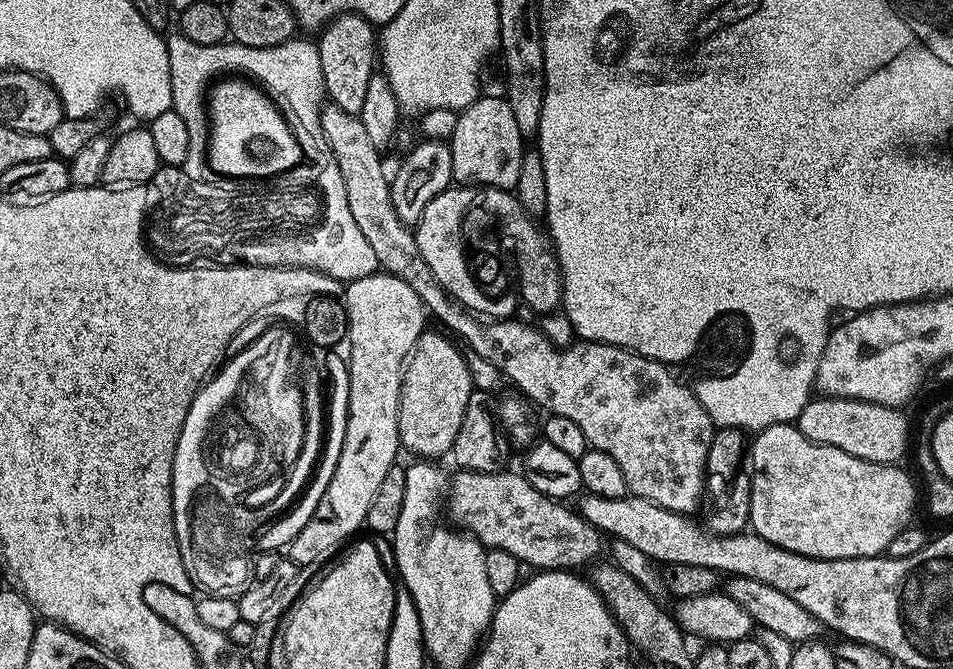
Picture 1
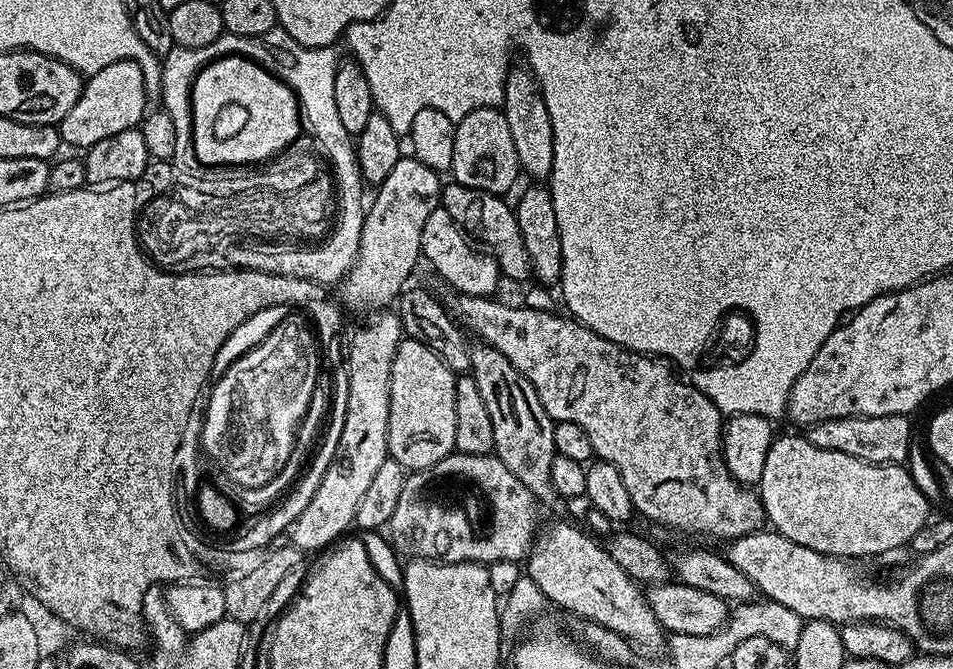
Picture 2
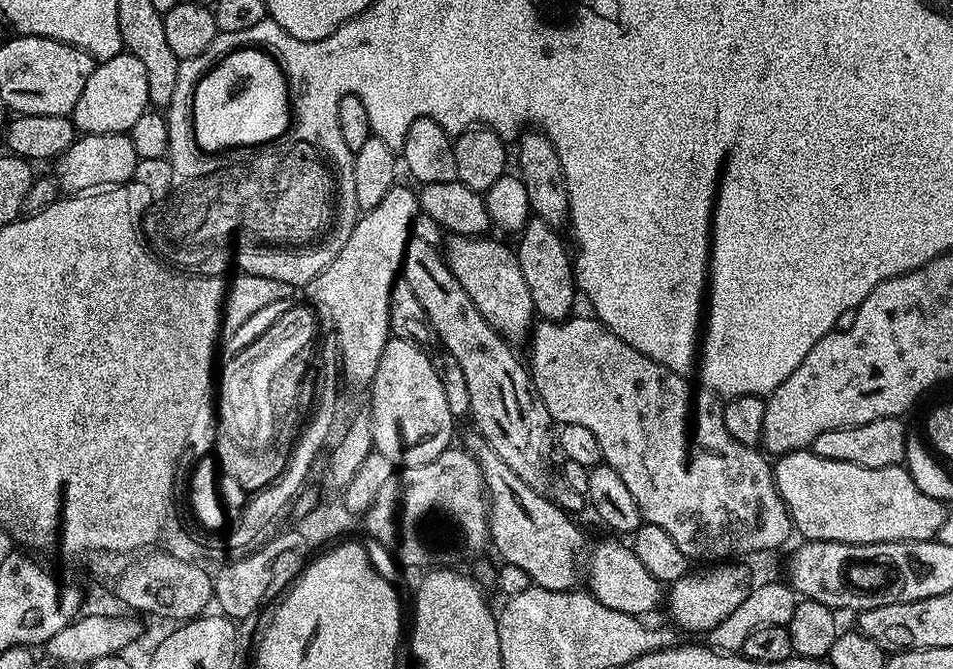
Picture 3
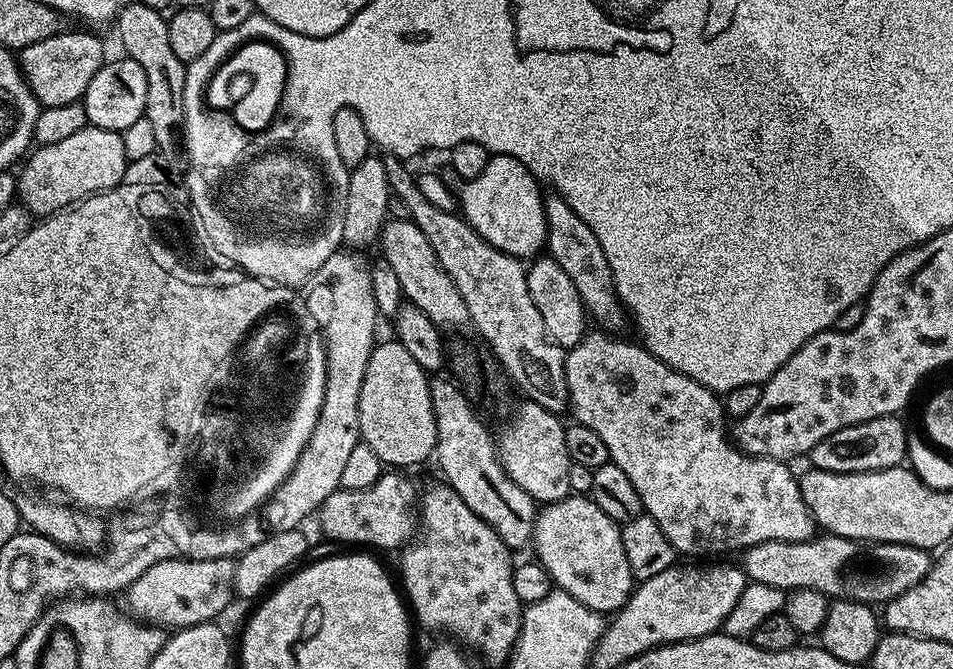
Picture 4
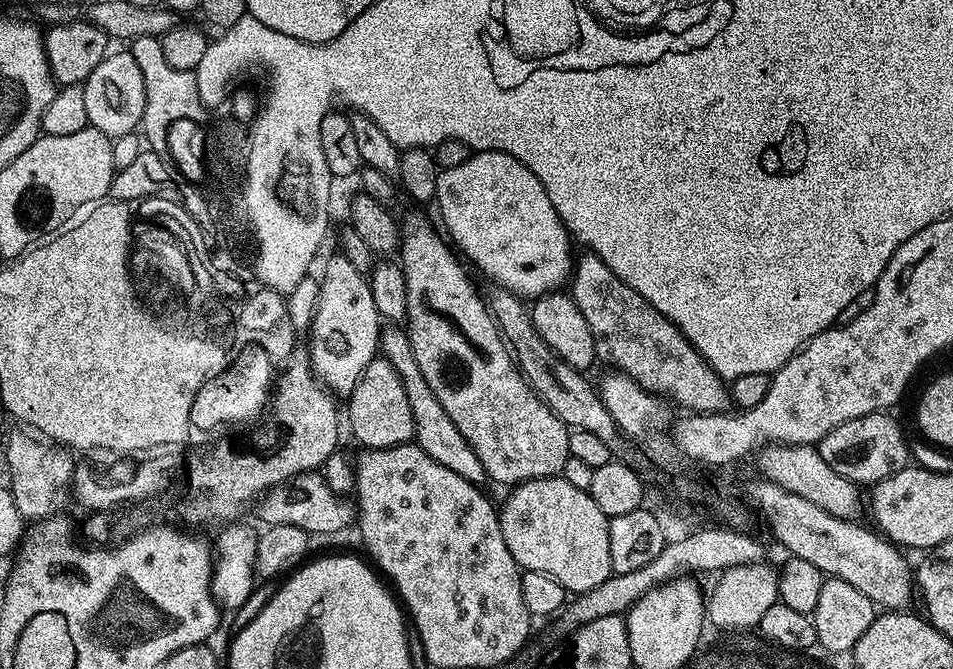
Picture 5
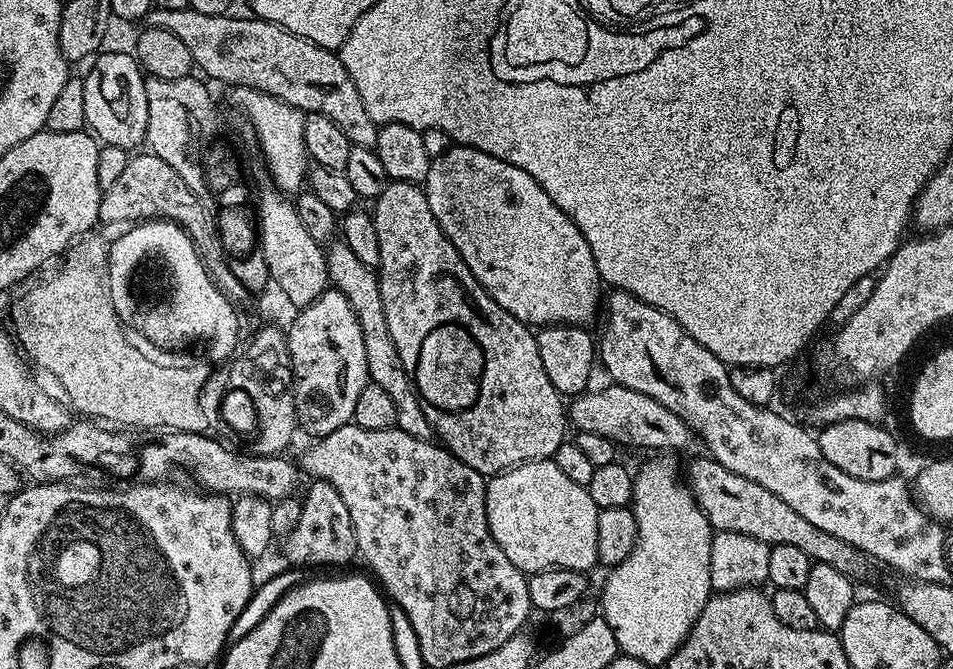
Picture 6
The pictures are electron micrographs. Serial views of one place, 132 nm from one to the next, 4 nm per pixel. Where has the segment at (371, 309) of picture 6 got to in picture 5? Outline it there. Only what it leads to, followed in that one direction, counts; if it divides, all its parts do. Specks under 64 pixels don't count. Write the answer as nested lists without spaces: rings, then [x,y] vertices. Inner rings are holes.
[[[388,326],[381,331],[379,351],[383,359],[388,361],[389,366],[402,378],[402,386],[406,386],[406,398],[410,398],[410,414],[414,414],[414,430],[416,431],[414,442],[434,462],[446,466],[446,470],[454,470],[454,474],[462,474],[472,484],[483,485],[486,477],[482,462],[478,462],[478,454],[470,450],[470,442],[462,438],[462,433],[458,431],[458,426],[454,426],[454,421],[450,419],[450,414],[442,410],[442,402],[434,396],[434,390],[430,390],[429,383],[422,376],[422,369],[418,366],[417,359],[414,358],[414,350],[410,350],[410,338],[407,331],[400,332],[396,326]]]

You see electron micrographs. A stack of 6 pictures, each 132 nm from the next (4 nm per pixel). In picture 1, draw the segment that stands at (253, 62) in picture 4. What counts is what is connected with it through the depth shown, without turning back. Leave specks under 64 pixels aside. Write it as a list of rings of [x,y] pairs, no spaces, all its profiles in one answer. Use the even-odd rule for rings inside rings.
[[[244,78],[221,80],[224,80],[221,84],[216,82],[211,85],[206,96],[210,125],[206,153],[208,168],[217,176],[239,182],[244,180],[243,176],[275,178],[287,172],[293,165],[288,160],[280,160],[280,156],[288,156],[288,148],[302,148],[302,144],[292,133],[293,125],[288,125],[283,114],[272,105],[273,97]]]

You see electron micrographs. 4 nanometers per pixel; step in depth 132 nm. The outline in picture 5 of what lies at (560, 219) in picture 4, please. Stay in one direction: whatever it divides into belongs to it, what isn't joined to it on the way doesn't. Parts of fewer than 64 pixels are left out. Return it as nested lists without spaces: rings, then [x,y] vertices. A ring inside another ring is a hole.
[[[585,251],[584,256],[577,255],[570,277],[570,294],[574,302],[578,302],[578,310],[586,317],[586,323],[590,325],[590,334],[594,334],[594,350],[596,359],[609,369],[626,374],[636,384],[641,384],[648,392],[655,392],[658,396],[667,398],[673,405],[681,404],[684,410],[692,414],[701,412],[722,412],[730,404],[730,388],[725,381],[721,380],[718,373],[709,366],[698,354],[698,350],[691,342],[681,334],[678,326],[670,322],[638,290],[626,286],[602,258],[598,258],[590,251]]]

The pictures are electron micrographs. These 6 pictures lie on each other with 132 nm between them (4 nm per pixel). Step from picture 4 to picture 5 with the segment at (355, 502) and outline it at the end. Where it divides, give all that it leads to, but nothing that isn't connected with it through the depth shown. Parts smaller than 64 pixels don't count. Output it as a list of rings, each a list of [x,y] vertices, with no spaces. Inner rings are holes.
[[[319,471],[302,472],[299,476],[291,477],[286,486],[271,487],[259,497],[254,512],[255,510],[260,515],[261,525],[298,526],[298,530],[306,530],[309,534],[321,532],[324,536],[330,535],[331,532],[340,532],[351,524],[353,527],[358,516],[353,501],[330,490]]]

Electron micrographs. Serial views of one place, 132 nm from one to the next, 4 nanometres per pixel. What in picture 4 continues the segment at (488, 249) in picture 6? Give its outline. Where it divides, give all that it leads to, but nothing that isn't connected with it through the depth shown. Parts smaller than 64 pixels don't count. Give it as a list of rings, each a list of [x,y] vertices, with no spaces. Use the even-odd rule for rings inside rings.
[[[503,154],[491,157],[478,178],[463,181],[458,188],[458,212],[490,246],[524,262],[545,251],[548,231],[544,213],[541,181],[532,175],[518,158]],[[528,256],[528,257],[527,257]]]

